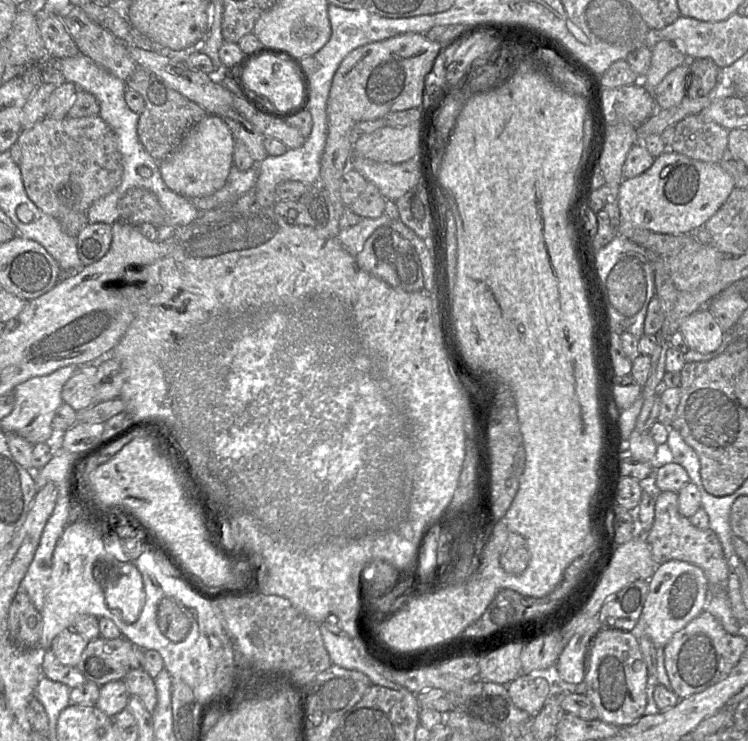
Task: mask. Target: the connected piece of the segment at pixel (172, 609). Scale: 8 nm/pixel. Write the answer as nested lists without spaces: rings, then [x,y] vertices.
[[[170,597],[159,603],[157,624],[162,634],[172,642],[180,642],[191,630],[191,620]]]

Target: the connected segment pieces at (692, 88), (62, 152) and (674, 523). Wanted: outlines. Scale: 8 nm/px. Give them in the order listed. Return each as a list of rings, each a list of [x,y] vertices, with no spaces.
[[[708,58],[690,60],[690,77],[687,80],[686,97],[698,99],[709,94],[719,82],[720,68]]]
[[[99,115],[66,116],[58,120],[45,117],[31,128],[22,130],[17,142],[21,148],[19,168],[27,196],[42,212],[55,218],[71,212],[87,212],[95,201],[112,192],[121,181],[123,160],[117,138]]]
[[[660,491],[655,503],[654,522],[650,531],[644,536],[652,557],[657,565],[669,560],[680,560],[701,568],[708,582],[709,593],[718,590],[727,590],[727,582],[731,572],[731,566],[726,560],[722,545],[710,528],[698,529],[690,520],[682,516],[678,508],[678,493],[672,491]]]

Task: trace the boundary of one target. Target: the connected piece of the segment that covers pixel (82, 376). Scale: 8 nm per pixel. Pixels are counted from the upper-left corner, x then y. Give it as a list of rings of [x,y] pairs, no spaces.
[[[97,365],[79,366],[77,371],[67,380],[62,388],[63,402],[76,412],[86,409],[95,403],[95,376]]]

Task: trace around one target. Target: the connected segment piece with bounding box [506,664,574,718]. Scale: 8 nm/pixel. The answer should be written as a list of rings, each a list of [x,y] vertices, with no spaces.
[[[555,664],[544,670],[522,673],[506,688],[514,705],[534,718],[553,693],[553,686],[563,693],[574,693],[574,685],[559,678]]]

